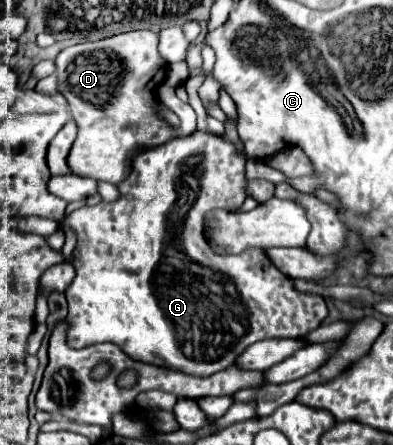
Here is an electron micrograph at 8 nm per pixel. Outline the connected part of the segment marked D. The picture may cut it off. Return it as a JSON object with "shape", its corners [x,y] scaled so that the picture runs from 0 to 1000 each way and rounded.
{"shape":[[[356,65],[331,74],[305,74],[260,92],[239,97],[204,97],[183,101],[148,119],[137,133],[142,164],[148,164],[148,204],[163,213],[163,222],[178,236],[178,254],[198,281],[198,308],[183,326],[173,371],[188,393],[234,398],[244,407],[275,407],[275,411],[310,411],[331,384],[336,384],[336,357],[346,344],[417,326],[453,308],[448,290],[402,254],[402,227],[397,227],[397,200],[417,182],[417,169],[427,164],[427,142],[402,119],[402,79]]]}

